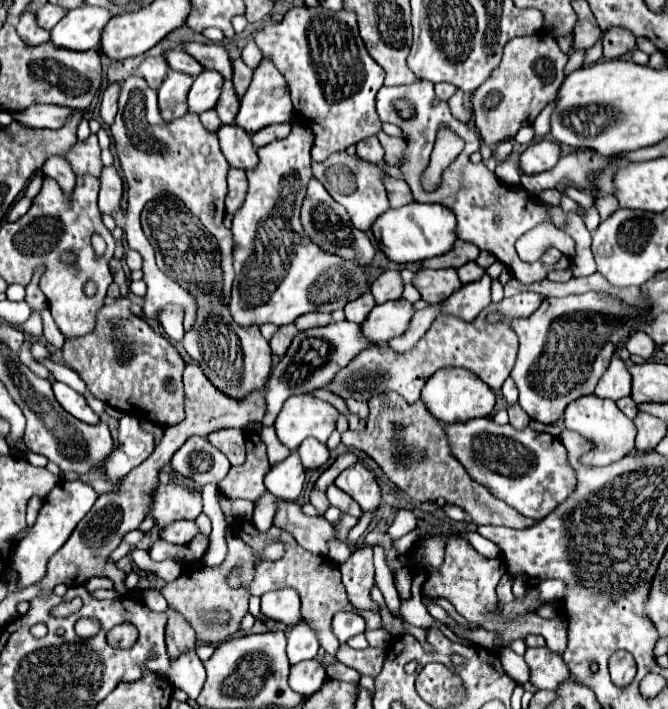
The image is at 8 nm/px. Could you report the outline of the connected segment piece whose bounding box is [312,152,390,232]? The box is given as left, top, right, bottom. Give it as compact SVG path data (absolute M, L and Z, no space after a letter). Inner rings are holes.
M336 152L326 162L320 162L320 164L312 162L312 172L314 172L314 178L318 178L322 186L328 190L328 194L348 210L350 220L358 230L364 230L364 232L370 230L372 222L390 208L384 184L380 180L382 170L376 164L348 156L346 152Z

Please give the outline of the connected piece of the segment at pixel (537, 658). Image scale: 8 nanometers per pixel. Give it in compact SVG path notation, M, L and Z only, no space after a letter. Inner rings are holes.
M528 648L524 658L526 658L530 672L532 672L530 682L536 688L556 690L556 686L570 676L568 666L564 666L562 656L554 654L548 648Z

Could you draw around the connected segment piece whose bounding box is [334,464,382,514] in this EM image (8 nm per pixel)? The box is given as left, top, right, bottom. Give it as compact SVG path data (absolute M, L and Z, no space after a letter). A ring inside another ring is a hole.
M352 464L348 466L334 482L340 490L350 494L364 512L376 514L376 510L382 504L382 490L376 484L374 476L362 466L362 464Z

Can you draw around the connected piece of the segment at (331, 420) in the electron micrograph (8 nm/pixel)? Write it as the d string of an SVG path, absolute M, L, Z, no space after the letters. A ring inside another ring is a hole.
M312 394L292 396L284 402L274 428L284 446L296 450L304 438L314 436L320 442L326 442L336 430L336 420L340 412Z

